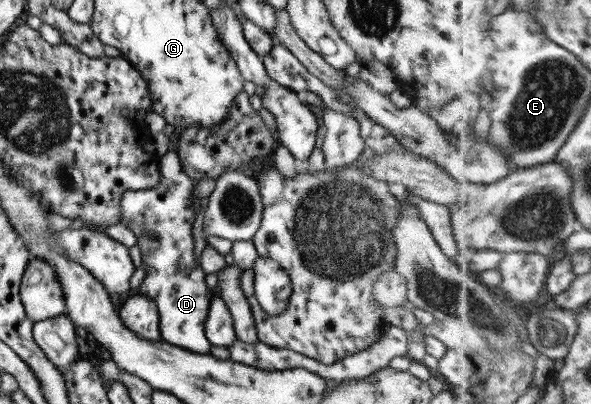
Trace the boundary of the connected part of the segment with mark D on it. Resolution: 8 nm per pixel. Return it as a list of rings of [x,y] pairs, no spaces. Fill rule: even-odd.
[[[168,151],[166,154],[158,158],[160,173],[160,184],[156,186],[154,191],[140,192],[139,190],[126,190],[122,193],[120,203],[121,220],[120,222],[126,226],[136,238],[136,246],[140,250],[141,262],[146,267],[146,274],[142,279],[136,293],[146,295],[154,301],[157,308],[158,328],[161,340],[178,346],[191,353],[208,355],[211,344],[205,337],[203,324],[207,315],[210,299],[213,296],[204,282],[205,274],[200,269],[199,261],[194,255],[194,244],[191,235],[192,223],[196,214],[196,200],[191,196],[194,189],[195,180],[192,180],[182,173],[180,160],[174,151]],[[145,230],[150,230],[150,238],[145,235]]]

